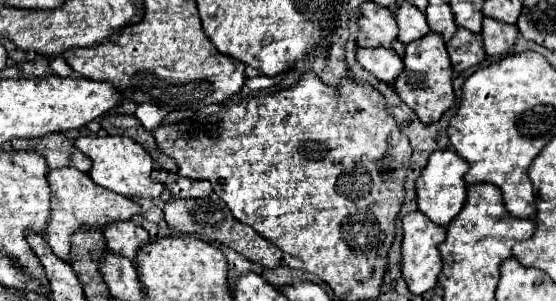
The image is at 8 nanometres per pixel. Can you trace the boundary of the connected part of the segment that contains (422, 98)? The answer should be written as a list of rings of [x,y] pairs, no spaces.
[[[430,32],[424,38],[410,42],[406,46],[404,72],[394,80],[392,88],[416,112],[416,116],[424,124],[438,122],[440,116],[454,106],[456,94],[454,94],[454,88],[452,88],[452,64],[450,64],[442,36]]]

